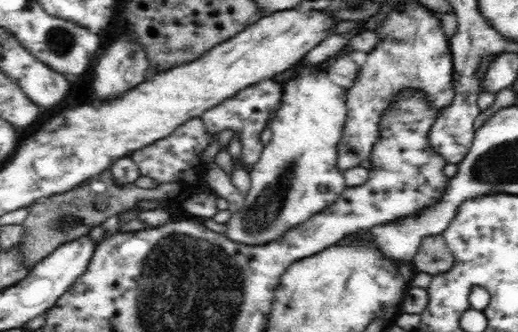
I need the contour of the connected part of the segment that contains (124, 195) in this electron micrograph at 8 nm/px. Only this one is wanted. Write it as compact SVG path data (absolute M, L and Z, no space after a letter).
M111 170L99 173L95 179L86 181L69 192L58 193L34 203L29 210L29 215L22 223L25 235L22 237L21 246L24 247L24 256L32 266L36 266L41 259L48 257L57 247L71 240L88 235L94 227L106 222L106 219L116 214L132 210L138 201L144 199L160 199L172 202L185 198L182 185L179 183L164 183L152 189L140 188L135 184L120 184L115 181Z

